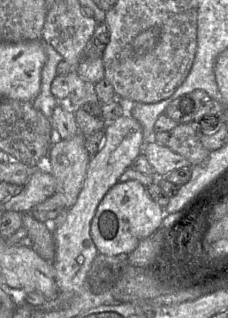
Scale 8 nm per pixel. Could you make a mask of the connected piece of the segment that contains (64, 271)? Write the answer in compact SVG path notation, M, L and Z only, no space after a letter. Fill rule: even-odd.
M124 113L114 121L106 121L104 130L104 145L102 149L90 159L83 188L76 203L65 211L62 216L59 215L54 220L60 221L60 225L54 228L56 255L52 265L55 271L55 280L62 295L74 295L85 282L92 263L99 254L91 237L91 224L97 212L97 208L107 192L119 182L119 177L123 172L132 166L134 160L142 153L144 147L142 126L130 113Z

